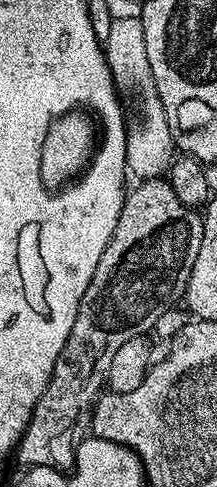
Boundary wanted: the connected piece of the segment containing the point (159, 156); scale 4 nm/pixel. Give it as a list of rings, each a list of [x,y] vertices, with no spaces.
[[[117,18],[110,27],[109,38],[102,43],[103,55],[107,58],[107,65],[111,77],[115,79],[116,89],[120,93],[144,92],[141,104],[141,121],[132,123],[128,131],[126,142],[126,160],[128,171],[139,180],[153,180],[164,177],[171,167],[177,149],[169,131],[169,124],[165,118],[164,107],[155,91],[153,74],[149,70],[149,54],[145,54],[145,30],[139,18]]]

